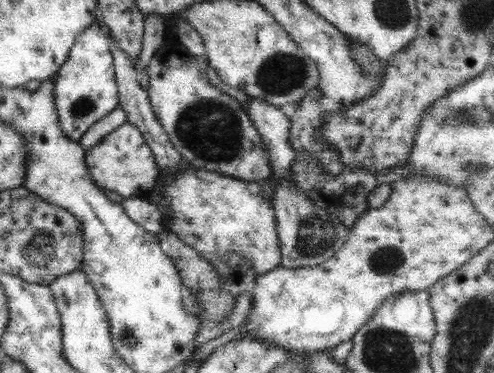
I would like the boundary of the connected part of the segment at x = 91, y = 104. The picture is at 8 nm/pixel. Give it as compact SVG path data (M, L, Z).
M92 23L75 36L64 62L55 72L53 83L53 103L58 124L64 136L71 141L78 142L90 125L119 105L112 65L109 38L98 23Z

